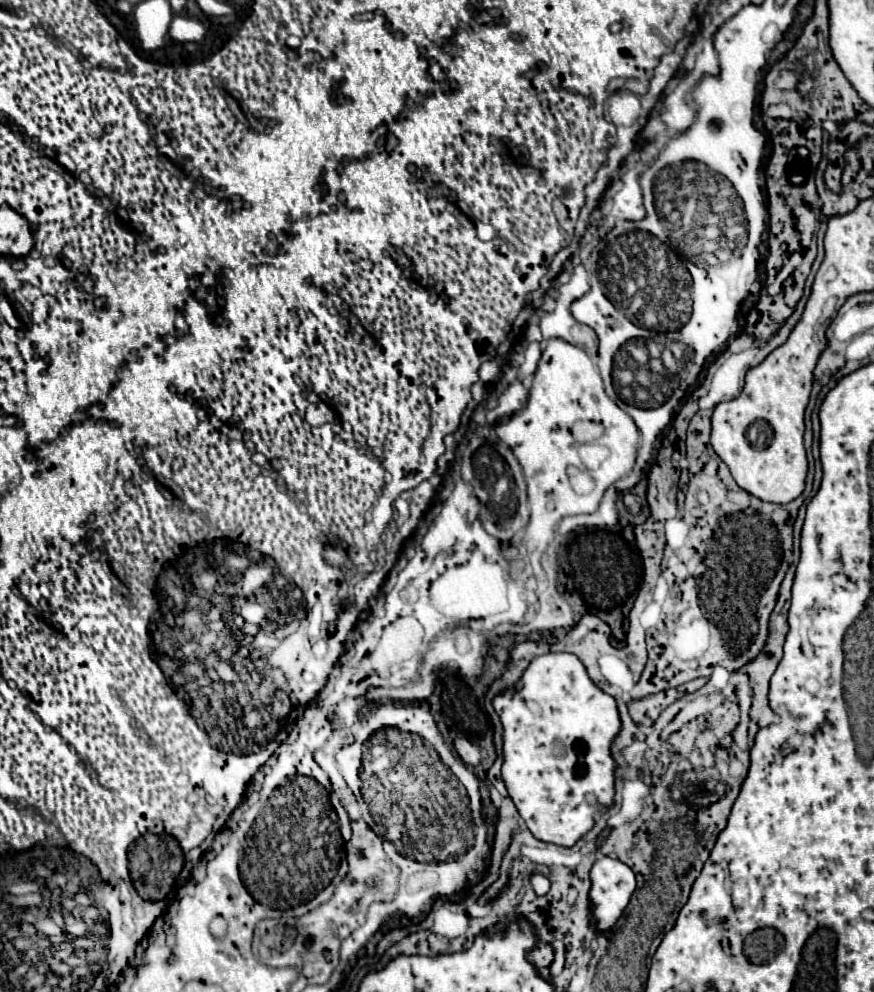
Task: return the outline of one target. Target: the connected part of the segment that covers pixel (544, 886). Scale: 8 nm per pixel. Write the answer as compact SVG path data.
M539 873L531 875L531 885L533 885L535 895L545 895L549 891L549 879L543 877L543 875L539 875Z

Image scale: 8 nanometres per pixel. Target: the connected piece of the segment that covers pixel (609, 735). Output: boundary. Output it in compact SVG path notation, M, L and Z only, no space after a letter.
M547 653L535 657L523 671L521 679L493 699L493 707L503 725L505 761L501 773L519 815L539 841L572 847L593 828L593 813L599 807L609 807L613 803L615 763L609 747L621 727L615 699L589 679L585 667L575 655Z

